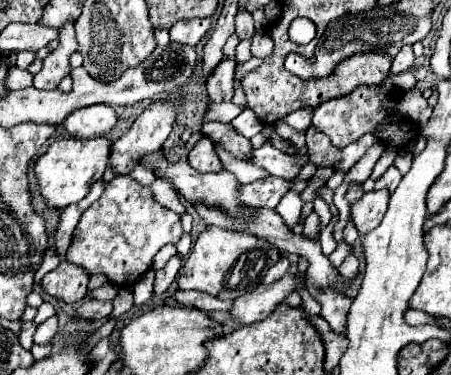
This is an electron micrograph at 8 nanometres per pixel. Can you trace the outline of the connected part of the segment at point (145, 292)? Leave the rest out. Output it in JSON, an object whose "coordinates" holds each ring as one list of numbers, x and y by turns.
{"coordinates":[[150,269,133,286,134,306,141,306,153,296,153,282,155,280,155,271]]}

